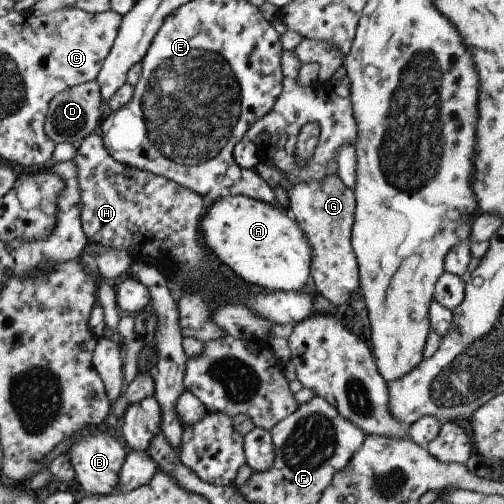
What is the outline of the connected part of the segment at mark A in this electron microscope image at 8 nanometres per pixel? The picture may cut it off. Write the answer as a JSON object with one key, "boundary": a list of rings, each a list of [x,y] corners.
{"boundary":[[[244,195],[229,196],[217,200],[208,208],[201,218],[200,228],[206,246],[218,256],[222,266],[248,284],[269,288],[271,291],[302,291],[310,287],[313,248],[288,210],[280,210]]]}

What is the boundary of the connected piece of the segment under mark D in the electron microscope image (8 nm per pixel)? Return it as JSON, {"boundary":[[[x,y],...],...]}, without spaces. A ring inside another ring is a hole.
{"boundary":[[[88,81],[59,92],[50,101],[44,130],[48,138],[56,145],[65,143],[72,146],[74,142],[80,142],[90,134],[99,131],[100,123],[106,119],[106,115],[107,112],[97,81]]]}

